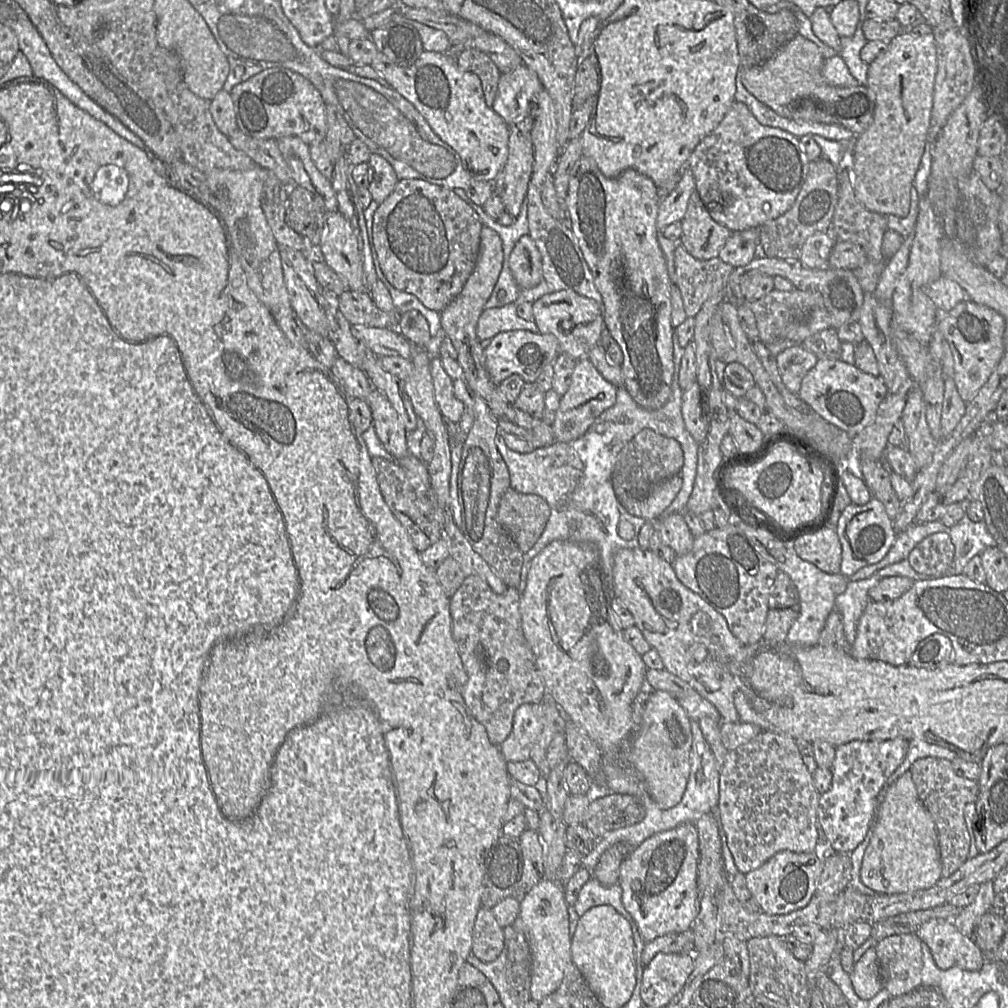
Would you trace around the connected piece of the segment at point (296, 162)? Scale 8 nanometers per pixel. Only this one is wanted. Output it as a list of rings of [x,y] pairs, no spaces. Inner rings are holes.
[[[294,136],[282,137],[276,143],[290,168],[294,184],[320,195],[327,212],[338,211],[337,196],[331,181],[315,166],[309,146]]]

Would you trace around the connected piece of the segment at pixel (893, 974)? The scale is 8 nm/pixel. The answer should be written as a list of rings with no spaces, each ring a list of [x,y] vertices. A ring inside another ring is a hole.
[[[915,933],[885,937],[875,945],[882,987],[892,996],[908,993],[922,985],[924,945]]]

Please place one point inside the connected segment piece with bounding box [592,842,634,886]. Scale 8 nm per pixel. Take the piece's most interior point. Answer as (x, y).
(607, 871)

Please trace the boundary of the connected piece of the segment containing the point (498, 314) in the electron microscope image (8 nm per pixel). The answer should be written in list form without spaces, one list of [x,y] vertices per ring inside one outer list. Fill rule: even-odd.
[[[516,302],[494,308],[484,308],[476,326],[479,342],[493,338],[496,334],[511,330],[530,330],[537,332],[534,321],[528,321],[518,316]]]

